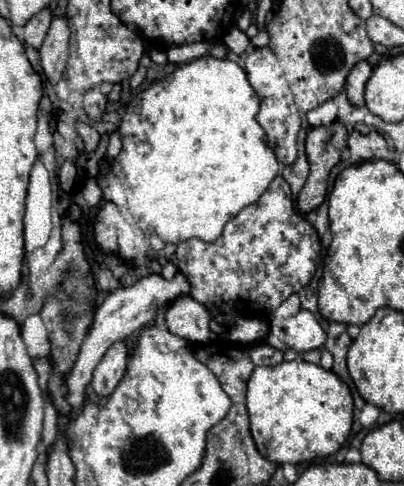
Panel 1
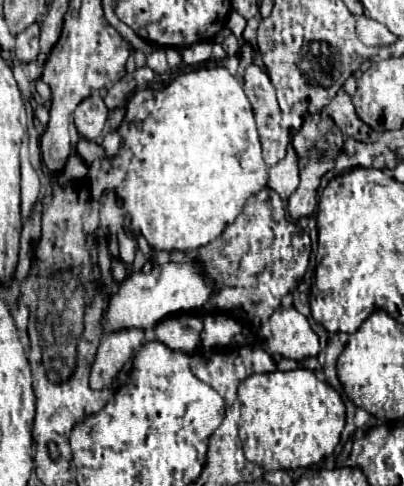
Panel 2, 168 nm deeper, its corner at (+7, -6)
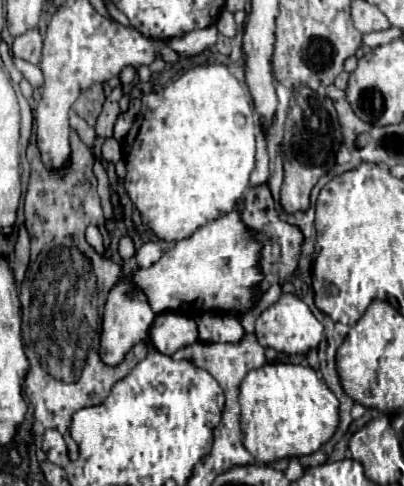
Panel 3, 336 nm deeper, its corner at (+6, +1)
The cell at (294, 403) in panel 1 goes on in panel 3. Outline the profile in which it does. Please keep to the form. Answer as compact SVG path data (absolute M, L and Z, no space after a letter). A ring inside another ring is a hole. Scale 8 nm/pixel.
M264 364L262 368L250 370L240 384L238 402L242 408L240 426L244 432L244 446L256 460L262 460L266 464L282 458L298 458L316 452L332 438L338 426L338 398L330 392L330 388L326 388L324 380L320 380L310 366Z

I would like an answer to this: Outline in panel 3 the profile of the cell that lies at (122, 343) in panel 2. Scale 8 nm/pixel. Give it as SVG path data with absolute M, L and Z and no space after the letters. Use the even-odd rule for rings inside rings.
M122 276L108 292L106 298L106 308L104 308L104 316L102 316L102 338L100 338L100 358L104 364L120 364L122 358L126 356L126 352L138 344L144 342L148 336L148 328L154 320L154 312L148 304L146 294L132 282L130 276Z

